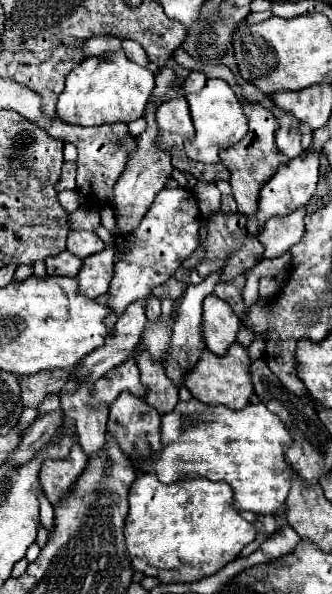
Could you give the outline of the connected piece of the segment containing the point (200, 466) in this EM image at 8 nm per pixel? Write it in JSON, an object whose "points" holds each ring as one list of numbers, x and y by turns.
{"points":[[198,399,180,401,174,411,160,417,160,435,162,449,150,455,148,459,140,455,132,455,132,465,140,473,154,473,162,483,174,483,182,479,204,477,210,481,226,481,234,491,234,509,238,511,254,511,264,515,274,515,284,507,284,499,292,485,292,469,284,457,282,445,290,443,290,433,280,421,278,415,270,413,264,403,246,405,240,411,232,411,224,405,208,407]]}

